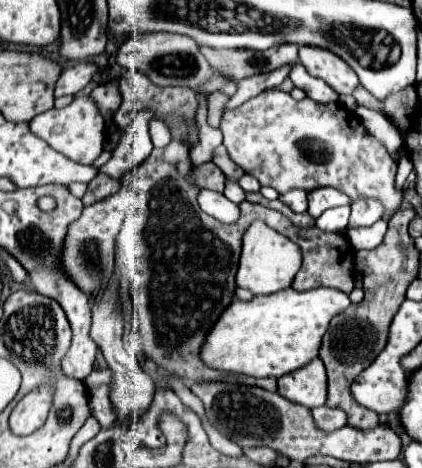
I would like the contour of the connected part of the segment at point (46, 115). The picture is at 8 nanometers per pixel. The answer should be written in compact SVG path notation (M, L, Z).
M75 96L75 100L57 110L51 108L31 120L31 132L43 138L49 146L53 146L57 152L65 154L67 158L79 162L79 164L93 164L95 158L103 152L105 142L105 120L91 96Z

